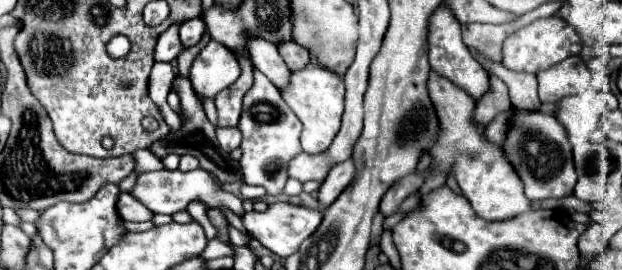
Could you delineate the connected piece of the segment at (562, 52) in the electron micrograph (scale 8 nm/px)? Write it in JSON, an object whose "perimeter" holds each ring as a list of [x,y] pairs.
{"perimeter":[[[559,16],[551,18],[537,18],[535,22],[519,28],[503,42],[503,66],[515,72],[527,72],[537,74],[541,70],[551,68],[553,64],[559,64],[561,60],[579,54],[581,50],[581,38],[579,34]]]}

